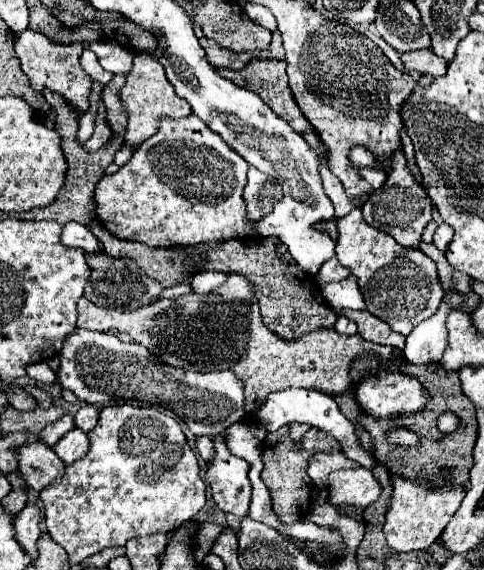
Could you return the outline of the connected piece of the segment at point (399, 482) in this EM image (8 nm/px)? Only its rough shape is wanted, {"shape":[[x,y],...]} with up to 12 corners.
{"shape":[[449,469],[435,487],[391,475],[383,535],[427,549],[465,497]]}

